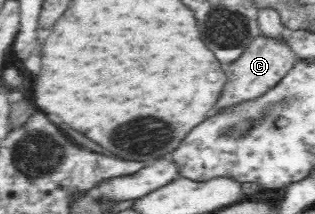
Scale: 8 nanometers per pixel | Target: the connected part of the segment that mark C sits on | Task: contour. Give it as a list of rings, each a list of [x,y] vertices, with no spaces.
[[[258,35],[256,40],[250,41],[248,48],[240,53],[238,60],[224,64],[227,80],[218,100],[218,112],[226,111],[226,108],[235,107],[246,101],[256,100],[266,94],[270,88],[279,83],[279,80],[282,80],[282,77],[287,75],[287,72],[292,70],[294,62],[296,62],[296,55],[287,40]]]

